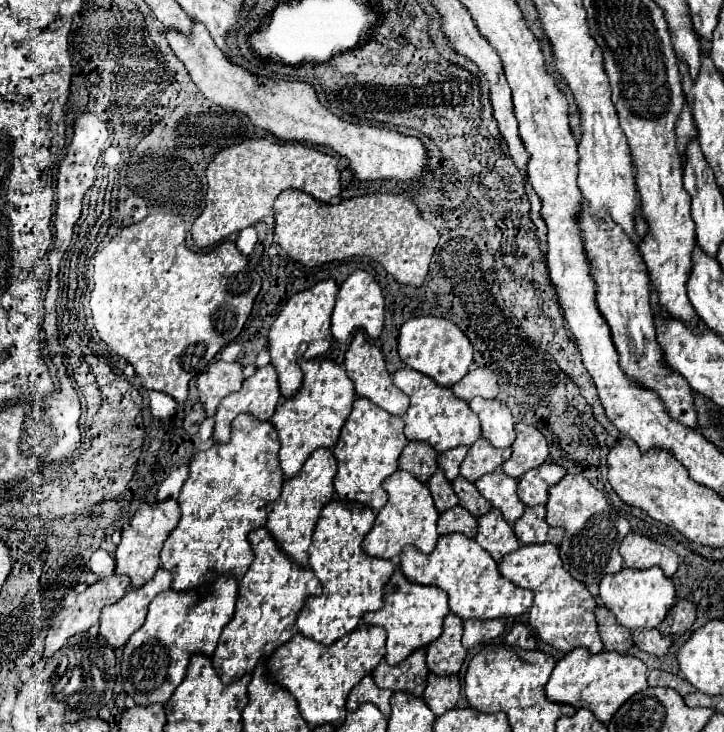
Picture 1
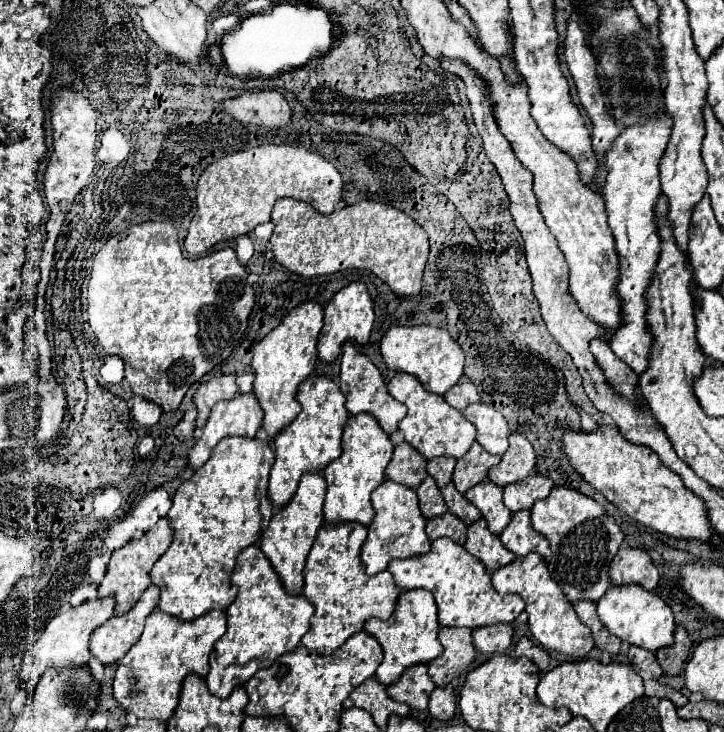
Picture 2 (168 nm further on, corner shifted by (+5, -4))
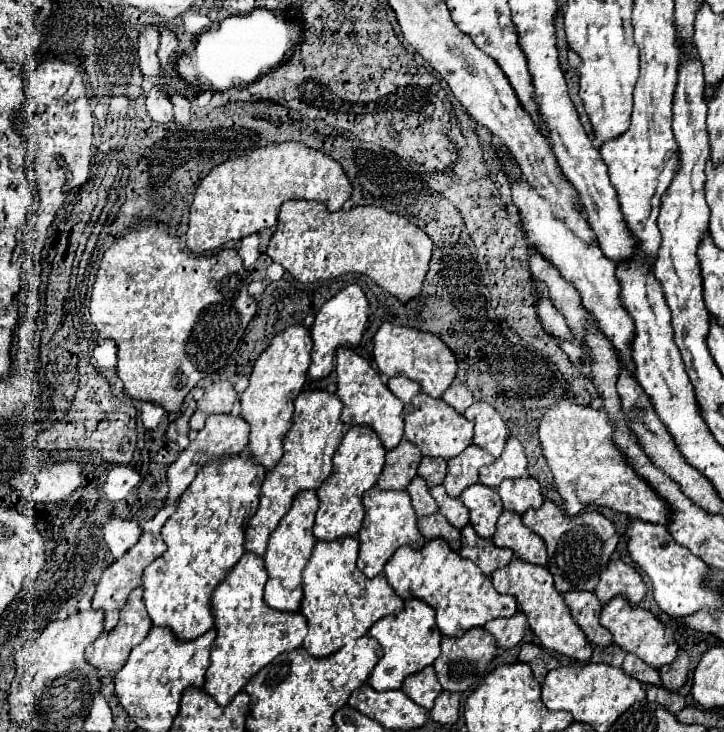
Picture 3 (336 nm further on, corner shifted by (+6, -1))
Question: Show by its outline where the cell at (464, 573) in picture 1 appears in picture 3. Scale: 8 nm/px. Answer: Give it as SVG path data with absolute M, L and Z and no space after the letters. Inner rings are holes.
M444 538L428 540L420 550L402 546L384 566L384 576L400 598L420 598L436 610L436 624L446 636L460 636L468 628L482 628L488 620L516 614L516 598L498 594L492 580L472 562L450 550Z

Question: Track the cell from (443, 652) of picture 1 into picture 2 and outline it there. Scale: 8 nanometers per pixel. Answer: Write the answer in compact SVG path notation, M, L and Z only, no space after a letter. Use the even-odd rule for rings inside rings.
M441 629L439 641L443 645L443 655L429 663L429 677L437 687L449 685L455 677L459 677L477 657L473 645L471 629Z

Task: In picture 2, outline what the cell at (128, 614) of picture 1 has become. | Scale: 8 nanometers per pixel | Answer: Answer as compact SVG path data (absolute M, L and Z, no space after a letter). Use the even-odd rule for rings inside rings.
M149 585L131 611L121 617L111 617L101 625L101 629L93 631L89 641L89 651L93 657L97 657L103 665L117 663L129 651L129 647L139 641L145 619L157 607L157 601L159 591L155 585Z

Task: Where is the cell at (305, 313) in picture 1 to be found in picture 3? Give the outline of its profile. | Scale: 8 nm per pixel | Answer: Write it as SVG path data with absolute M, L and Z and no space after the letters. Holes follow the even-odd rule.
M292 324L286 330L278 332L268 344L268 348L256 358L250 374L250 384L240 396L242 402L240 416L244 416L250 424L252 456L266 470L270 470L270 466L274 466L282 458L284 434L292 426L294 398L302 392L308 378L310 350L312 350L312 338L308 326Z

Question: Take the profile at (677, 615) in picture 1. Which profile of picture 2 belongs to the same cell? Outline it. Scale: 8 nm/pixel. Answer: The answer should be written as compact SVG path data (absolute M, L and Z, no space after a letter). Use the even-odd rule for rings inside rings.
M677 627L675 629L675 645L657 651L657 661L665 675L677 677L681 673L683 663L687 661L687 655L689 655L689 647L691 647L691 639L689 639L687 631L683 627Z

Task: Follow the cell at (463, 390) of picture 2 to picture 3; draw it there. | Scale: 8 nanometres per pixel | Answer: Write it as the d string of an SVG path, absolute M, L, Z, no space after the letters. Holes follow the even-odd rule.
M452 384L452 386L444 392L442 400L444 400L446 404L450 404L456 412L462 414L462 412L474 402L474 396L472 396L472 392L470 392L464 384Z

